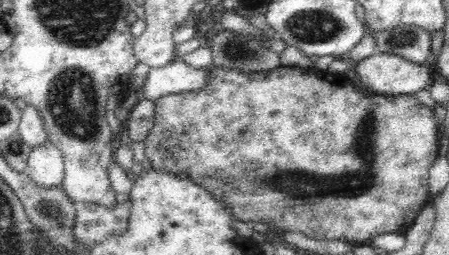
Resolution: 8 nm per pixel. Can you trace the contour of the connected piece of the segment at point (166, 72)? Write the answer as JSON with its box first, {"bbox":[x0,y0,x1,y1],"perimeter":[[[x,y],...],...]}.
{"bbox":[141,58,209,101],"perimeter":[[[175,58],[162,68],[148,71],[141,94],[145,99],[157,101],[163,96],[203,89],[209,79],[209,70],[192,68],[182,59]]]}

